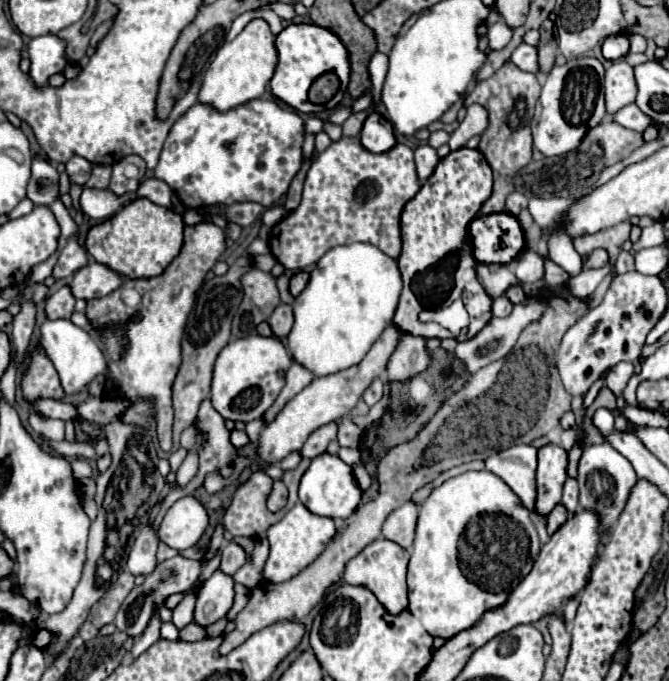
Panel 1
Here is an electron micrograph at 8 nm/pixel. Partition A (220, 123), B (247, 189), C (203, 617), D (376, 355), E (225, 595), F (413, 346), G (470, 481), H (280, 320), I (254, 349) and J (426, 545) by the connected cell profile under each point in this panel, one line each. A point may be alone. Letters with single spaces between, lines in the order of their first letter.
A B
C E
D
F
G J
H
I

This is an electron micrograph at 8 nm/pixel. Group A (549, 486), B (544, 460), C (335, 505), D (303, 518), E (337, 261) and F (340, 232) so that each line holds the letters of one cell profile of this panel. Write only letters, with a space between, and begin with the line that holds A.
A B
C
D
E
F

